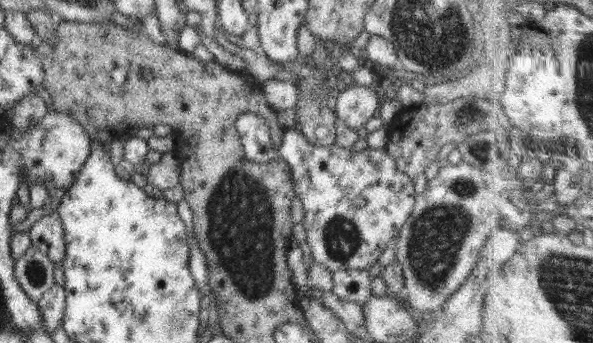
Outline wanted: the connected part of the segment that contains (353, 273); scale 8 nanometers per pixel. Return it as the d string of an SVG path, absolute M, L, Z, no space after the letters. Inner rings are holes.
M341 269L332 272L332 292L343 301L364 305L371 295L372 278L368 270Z

